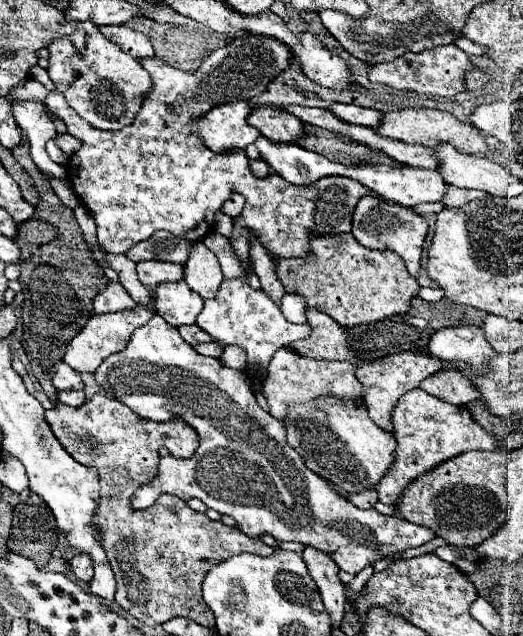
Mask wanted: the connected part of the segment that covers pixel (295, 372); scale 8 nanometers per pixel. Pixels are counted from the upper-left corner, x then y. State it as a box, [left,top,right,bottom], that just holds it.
[265,349,361,419]

